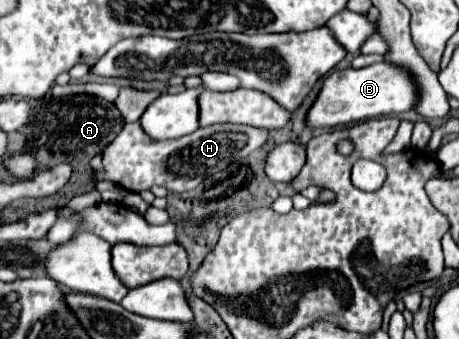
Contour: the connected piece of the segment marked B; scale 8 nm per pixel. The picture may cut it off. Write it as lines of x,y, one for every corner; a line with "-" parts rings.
389,62
371,64
367,68
345,68
331,72
323,86
307,110
305,126
309,128
333,128
343,126
359,120
369,120
375,116
387,116
387,114
401,114
415,106
417,100
417,86
413,84
407,70
401,70
397,66
389,66

